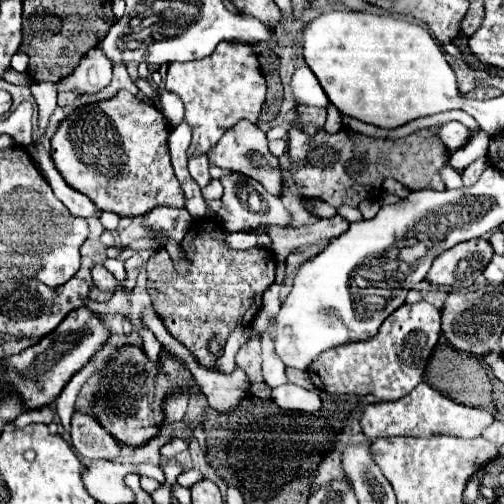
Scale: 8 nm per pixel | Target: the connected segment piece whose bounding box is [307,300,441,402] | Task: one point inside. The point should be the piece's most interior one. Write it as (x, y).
(389, 365)

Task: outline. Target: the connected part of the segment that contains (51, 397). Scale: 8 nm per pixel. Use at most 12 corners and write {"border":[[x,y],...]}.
{"border":[[81,306],[7,358],[27,408],[53,404],[111,330]]}

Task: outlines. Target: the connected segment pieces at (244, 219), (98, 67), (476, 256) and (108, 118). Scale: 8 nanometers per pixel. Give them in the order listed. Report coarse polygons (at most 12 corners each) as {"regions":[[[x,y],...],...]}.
{"regions":[[[243,174],[221,176],[229,232],[289,226],[281,198]],[[89,50],[57,92],[95,94],[111,82],[111,62]],[[475,238],[435,258],[427,282],[465,290],[487,268],[493,248]],[[129,92],[63,120],[65,182],[103,212],[183,208],[163,114]]]}

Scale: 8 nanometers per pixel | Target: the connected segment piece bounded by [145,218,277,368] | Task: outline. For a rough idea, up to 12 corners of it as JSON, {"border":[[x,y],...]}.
{"border":[[213,220],[157,250],[147,288],[169,334],[203,368],[249,326],[275,282],[273,250],[235,250]]}

